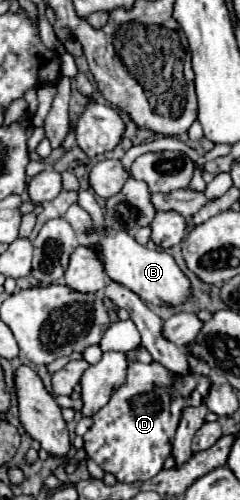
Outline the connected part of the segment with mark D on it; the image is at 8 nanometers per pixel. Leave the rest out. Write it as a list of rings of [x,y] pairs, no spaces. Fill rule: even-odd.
[[[130,361],[126,369],[126,381],[112,393],[108,405],[104,405],[92,419],[94,425],[84,435],[84,449],[90,459],[94,459],[106,473],[112,473],[120,483],[134,483],[134,481],[148,481],[162,471],[166,457],[172,453],[172,439],[182,419],[184,409],[200,407],[212,387],[212,379],[188,371],[186,375],[172,377],[172,374],[160,363],[140,363]]]

